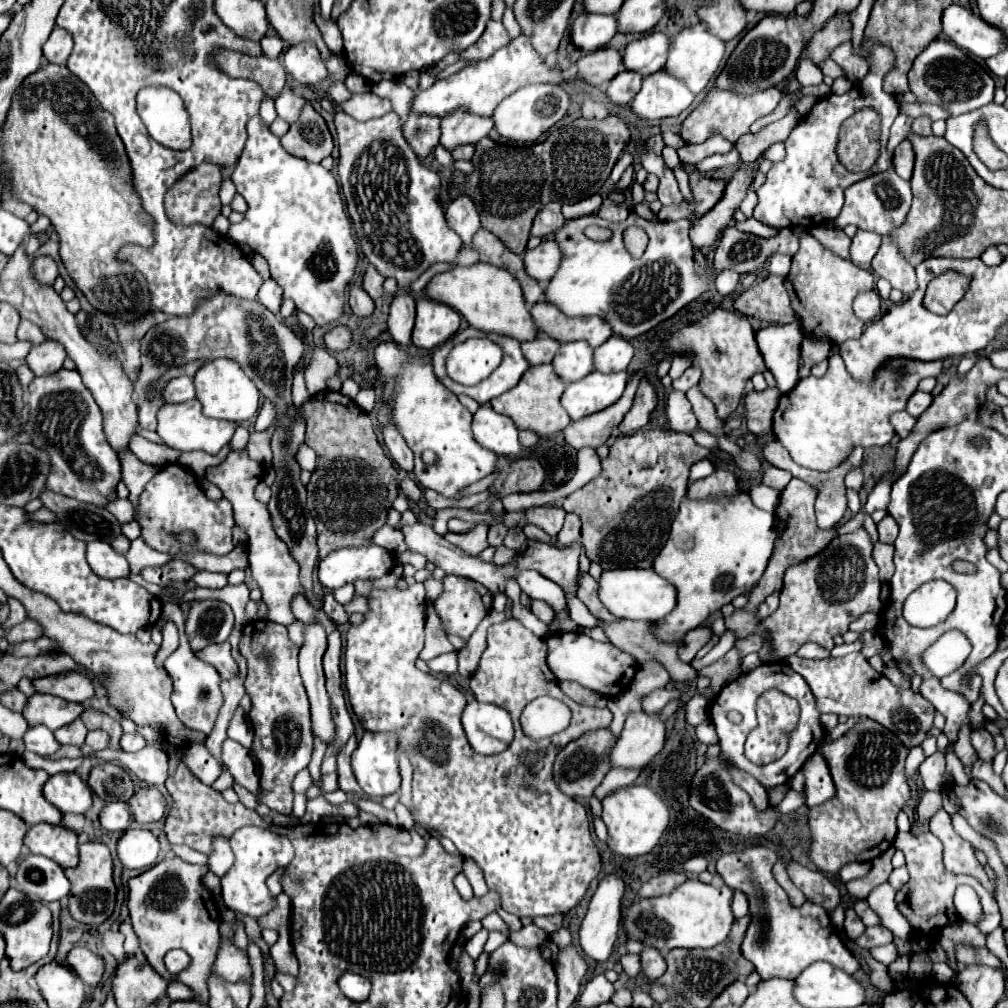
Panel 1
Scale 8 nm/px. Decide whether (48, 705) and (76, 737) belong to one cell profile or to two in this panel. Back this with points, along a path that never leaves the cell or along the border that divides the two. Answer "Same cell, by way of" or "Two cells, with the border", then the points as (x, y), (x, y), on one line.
Two cells, with the border (54, 732), (56, 731), (56, 729), (60, 729), (60, 727), (65, 727), (66, 725), (72, 723), (72, 721), (81, 718)

